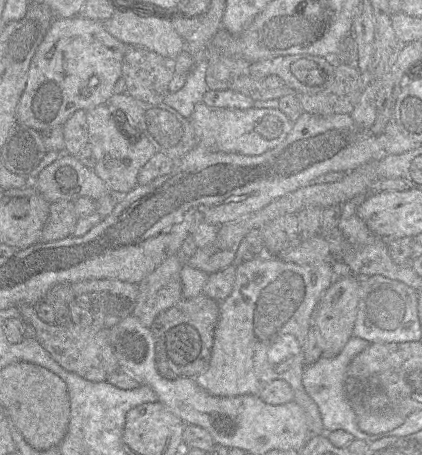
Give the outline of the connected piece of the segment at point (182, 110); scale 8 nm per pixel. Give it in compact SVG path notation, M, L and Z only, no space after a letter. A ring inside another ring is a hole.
M208 60L196 63L188 73L183 87L175 93L168 93L163 103L189 119L195 105L202 102L203 96L208 90L205 80L207 67Z

